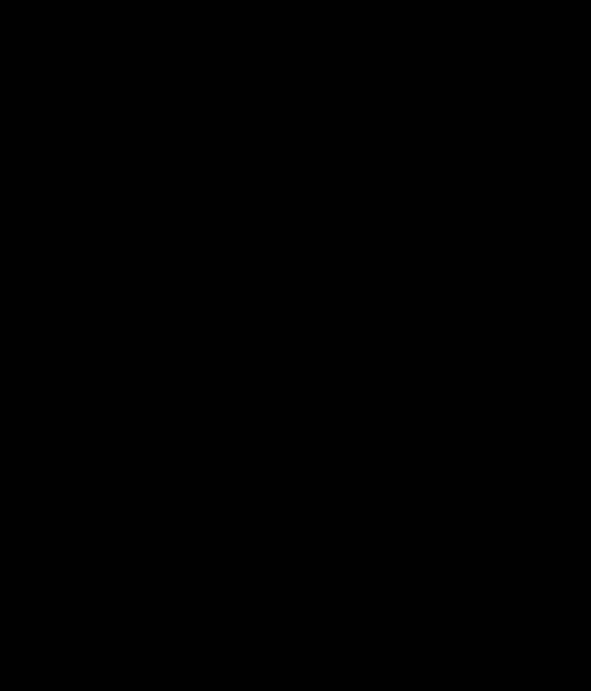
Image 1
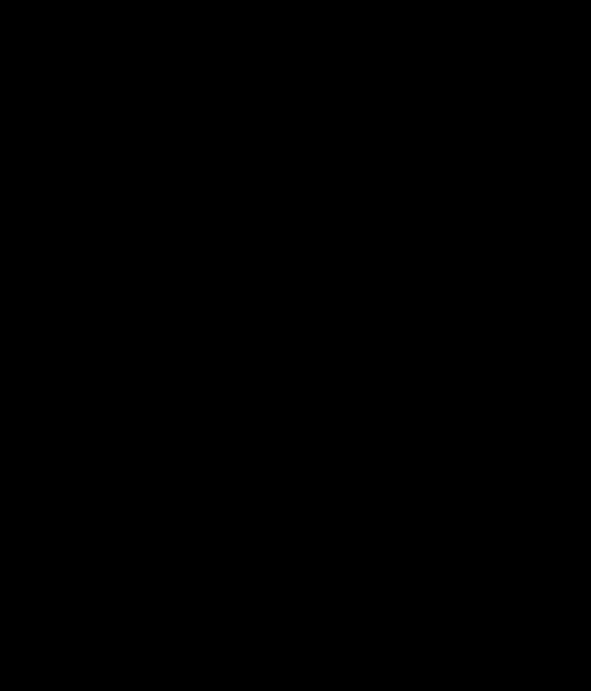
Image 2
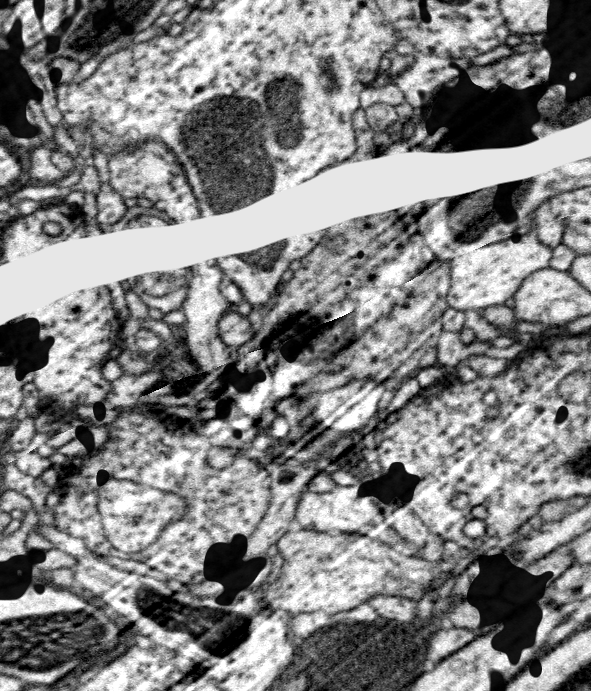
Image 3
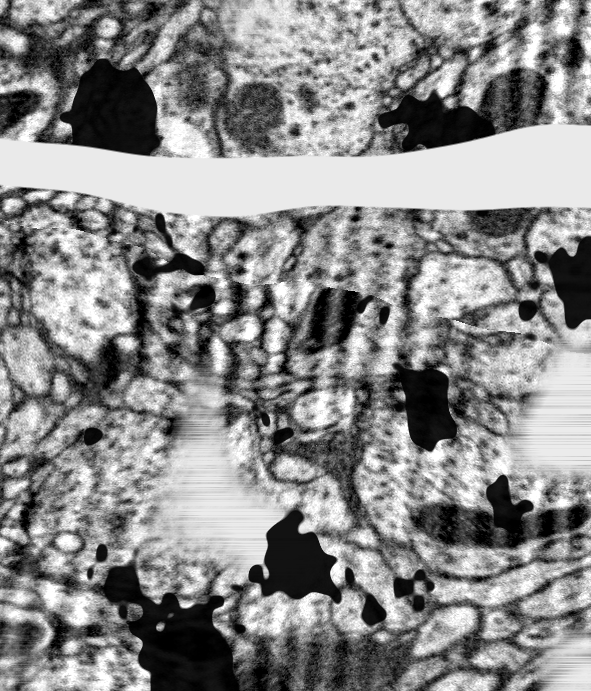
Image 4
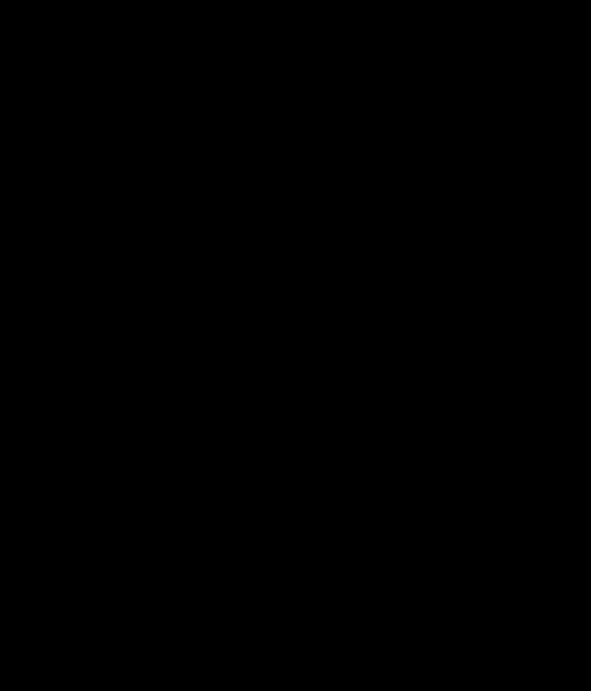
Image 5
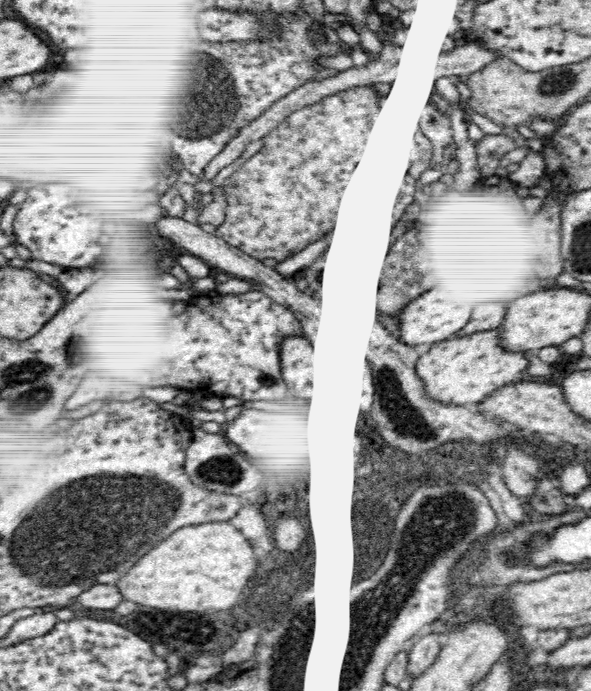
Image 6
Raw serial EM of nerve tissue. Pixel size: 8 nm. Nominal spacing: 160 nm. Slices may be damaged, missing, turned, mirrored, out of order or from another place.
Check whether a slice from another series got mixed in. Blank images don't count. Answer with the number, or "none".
none

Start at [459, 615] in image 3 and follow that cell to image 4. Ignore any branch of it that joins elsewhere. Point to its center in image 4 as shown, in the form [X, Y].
[503, 659]

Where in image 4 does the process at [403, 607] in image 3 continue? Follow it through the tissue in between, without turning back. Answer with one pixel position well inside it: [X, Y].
[352, 612]

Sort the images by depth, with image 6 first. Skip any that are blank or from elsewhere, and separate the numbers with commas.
6, 4, 3

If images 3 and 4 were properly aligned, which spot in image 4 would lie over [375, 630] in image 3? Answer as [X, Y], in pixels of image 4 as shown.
[358, 638]

